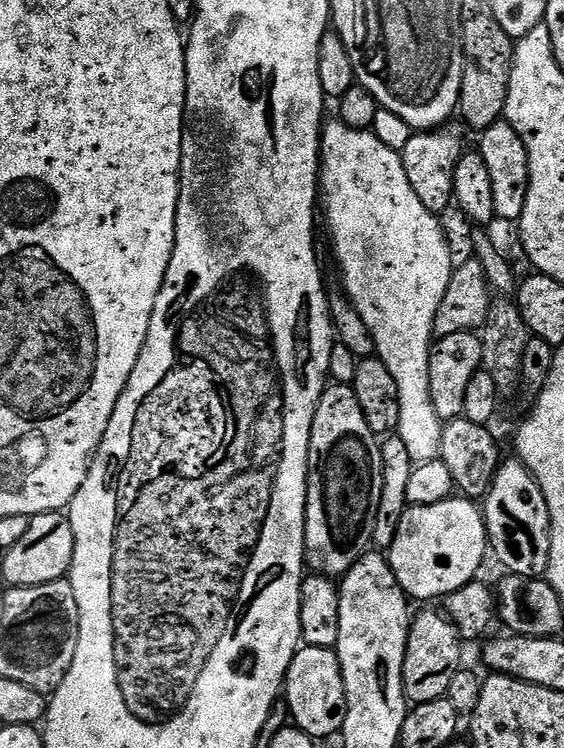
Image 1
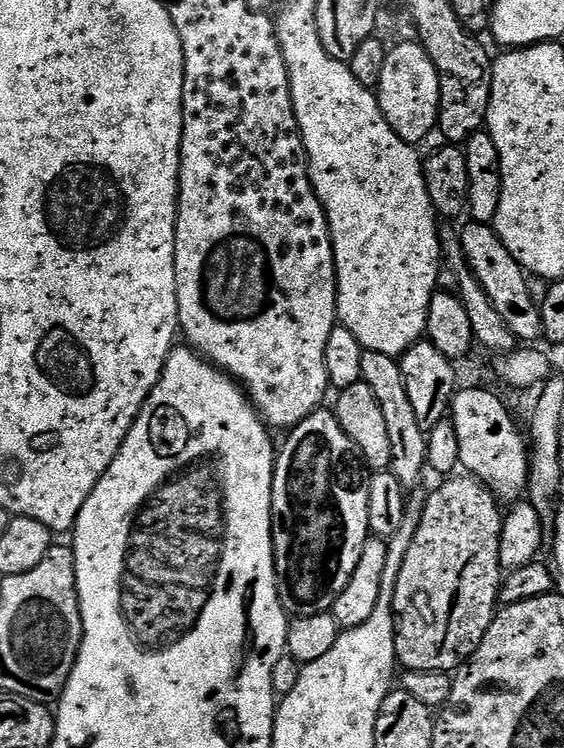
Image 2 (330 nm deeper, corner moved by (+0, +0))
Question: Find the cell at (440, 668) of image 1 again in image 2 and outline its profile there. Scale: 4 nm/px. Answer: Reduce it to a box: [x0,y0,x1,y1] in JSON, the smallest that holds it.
[394,474,505,673]

